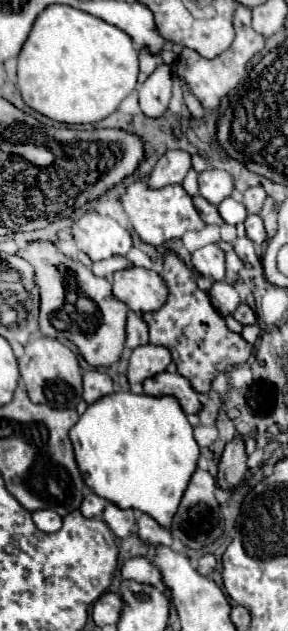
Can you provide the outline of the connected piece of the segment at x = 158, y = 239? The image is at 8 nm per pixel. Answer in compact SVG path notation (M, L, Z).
M137 181L127 189L121 203L131 219L135 233L141 237L143 243L149 245L163 245L169 239L181 239L187 231L205 229L205 223L199 217L197 209L193 207L191 197L185 193L181 185L167 185L159 191L153 191L147 187L145 181Z

